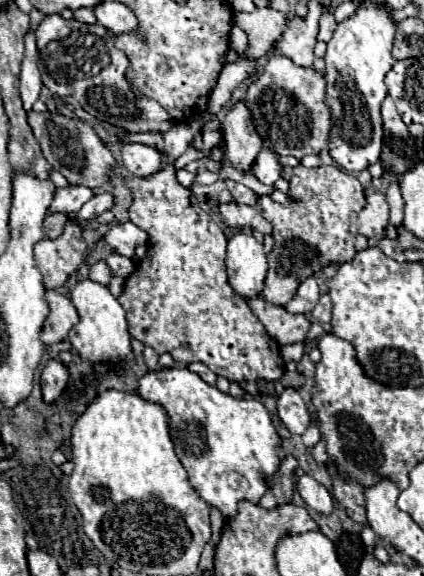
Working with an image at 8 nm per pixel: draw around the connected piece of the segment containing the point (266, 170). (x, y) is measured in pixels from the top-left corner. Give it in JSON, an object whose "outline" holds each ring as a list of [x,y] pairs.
{"outline":[[[263,148],[253,162],[253,174],[263,184],[273,184],[283,176],[283,166],[273,150]]]}

